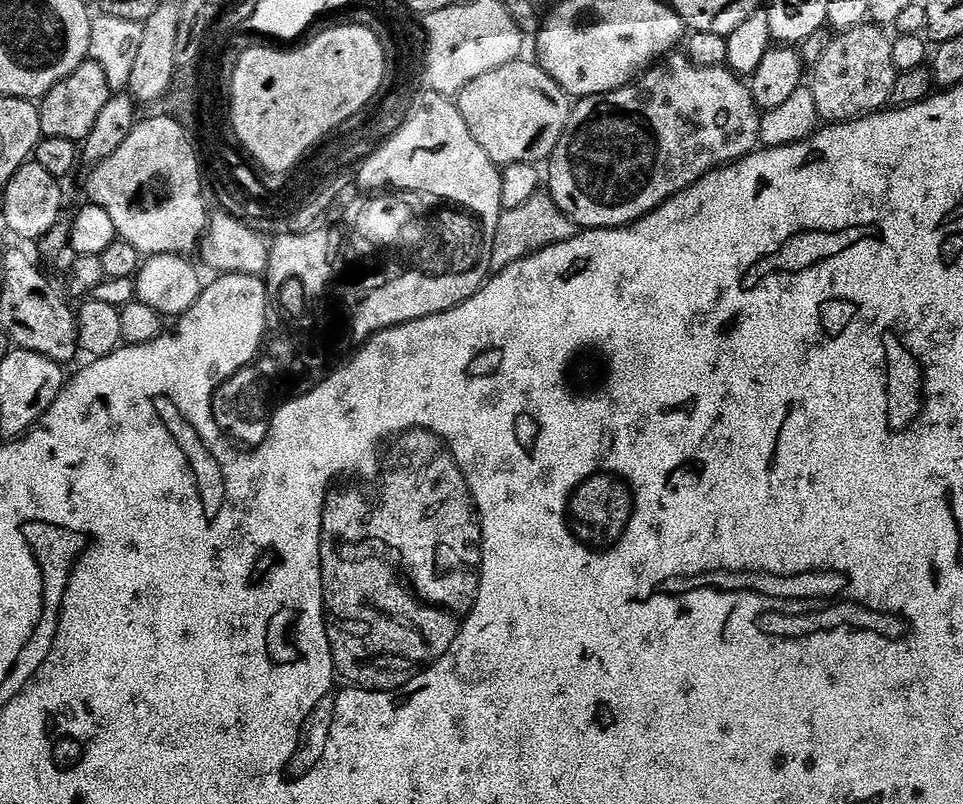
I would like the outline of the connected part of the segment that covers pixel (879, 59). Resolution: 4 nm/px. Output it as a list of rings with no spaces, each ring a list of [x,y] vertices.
[[[857,26],[839,33],[837,40],[832,40],[824,48],[824,53],[816,60],[812,68],[812,93],[816,115],[824,122],[847,122],[865,114],[879,112],[894,92],[897,73],[893,71],[890,62],[889,37],[884,37],[876,28]]]

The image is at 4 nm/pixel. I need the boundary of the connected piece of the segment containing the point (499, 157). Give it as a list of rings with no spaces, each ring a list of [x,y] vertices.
[[[513,62],[506,66],[498,66],[498,70],[490,70],[482,74],[482,78],[474,78],[474,82],[467,84],[454,100],[466,130],[472,135],[472,140],[480,151],[497,166],[535,165],[536,160],[543,161],[551,157],[552,151],[560,140],[562,125],[566,119],[565,109],[560,109],[559,102],[548,93],[550,81],[541,70],[539,63],[520,63]]]

